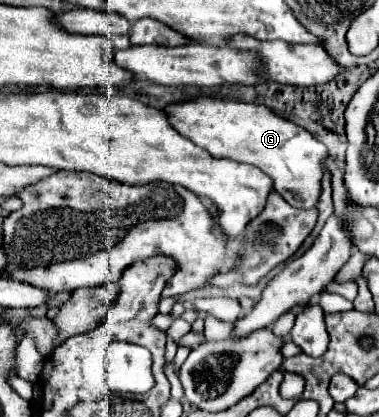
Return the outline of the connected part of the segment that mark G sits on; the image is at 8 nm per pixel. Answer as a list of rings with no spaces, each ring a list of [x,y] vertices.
[[[198,97],[192,101],[172,103],[164,109],[164,113],[180,135],[192,139],[214,157],[228,157],[260,167],[272,179],[274,191],[278,191],[292,207],[316,207],[328,151],[306,129],[274,115],[266,105],[236,99]]]

